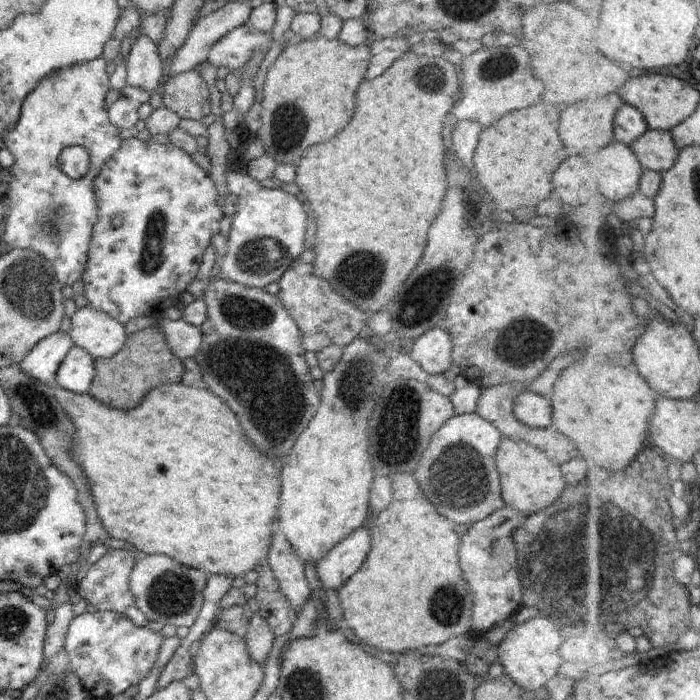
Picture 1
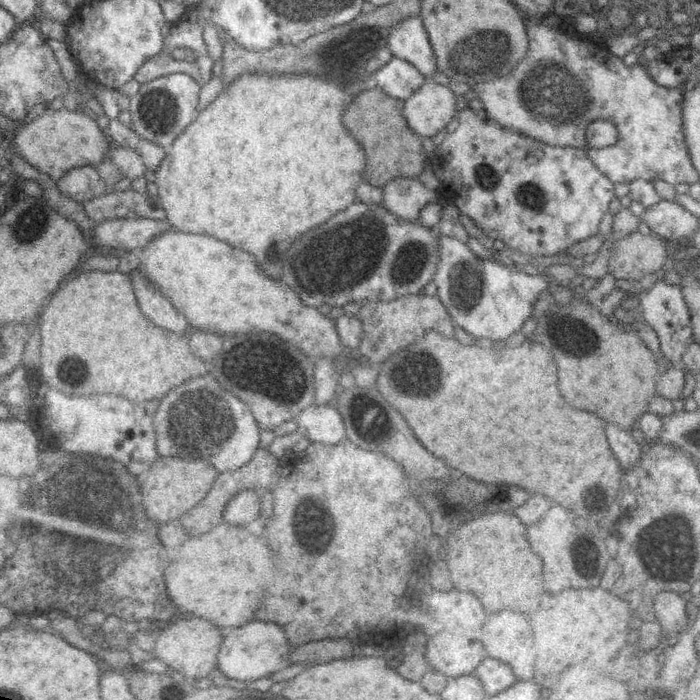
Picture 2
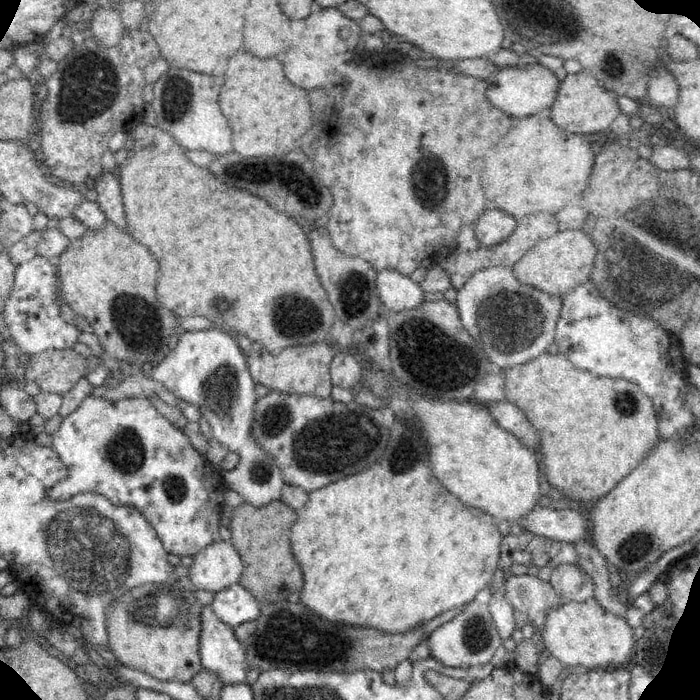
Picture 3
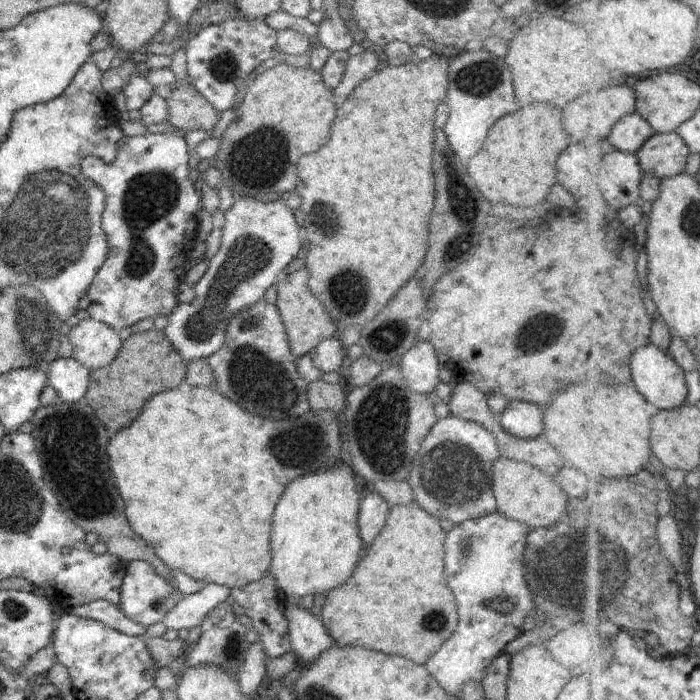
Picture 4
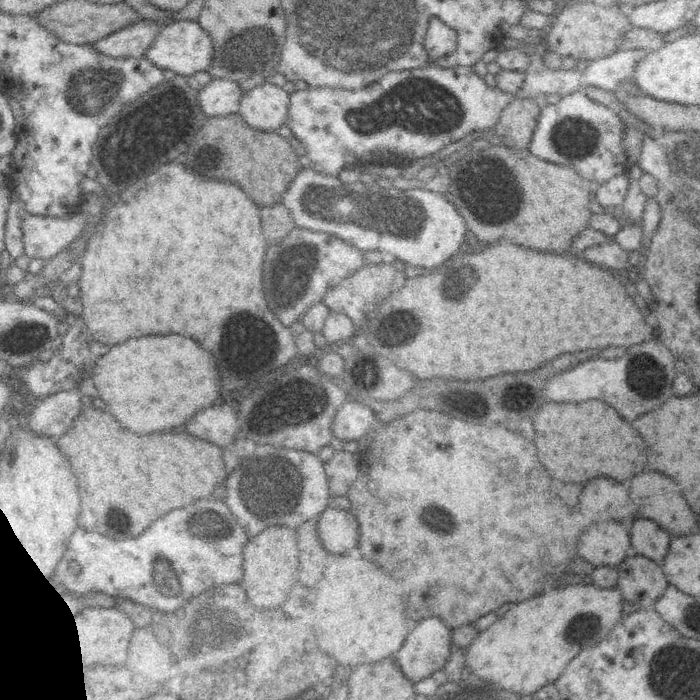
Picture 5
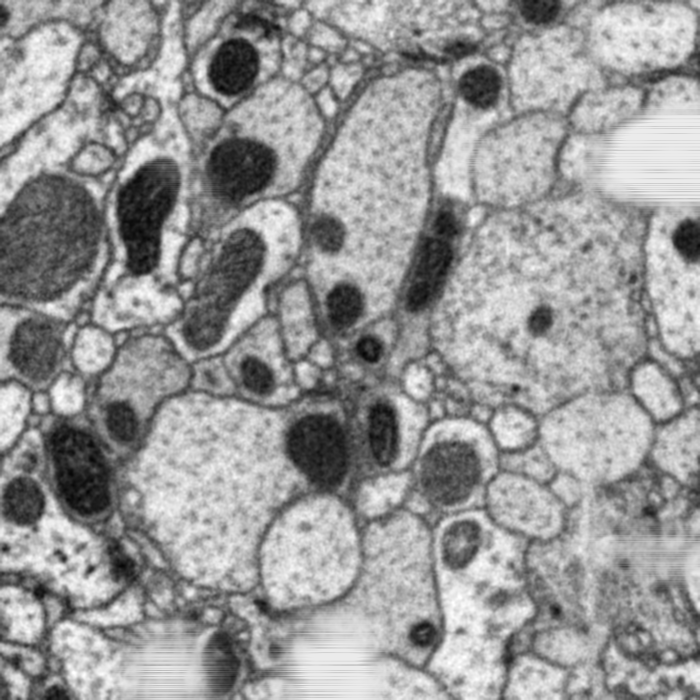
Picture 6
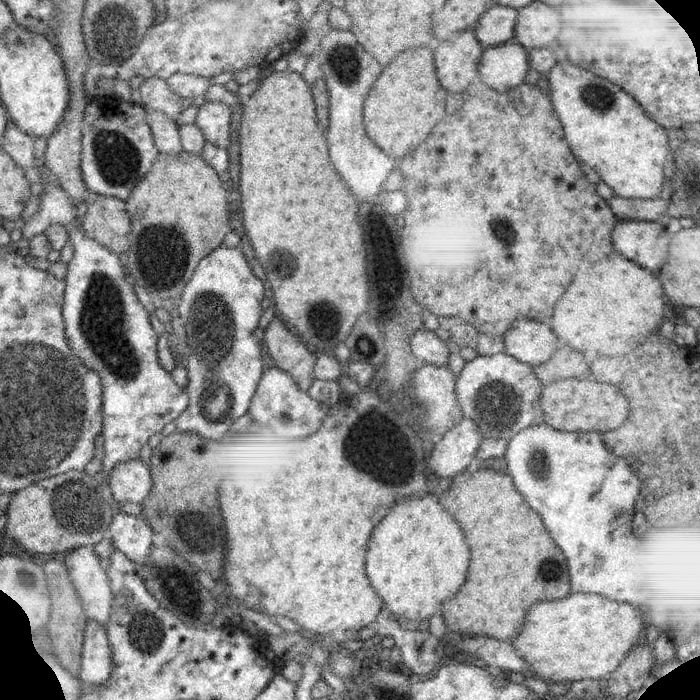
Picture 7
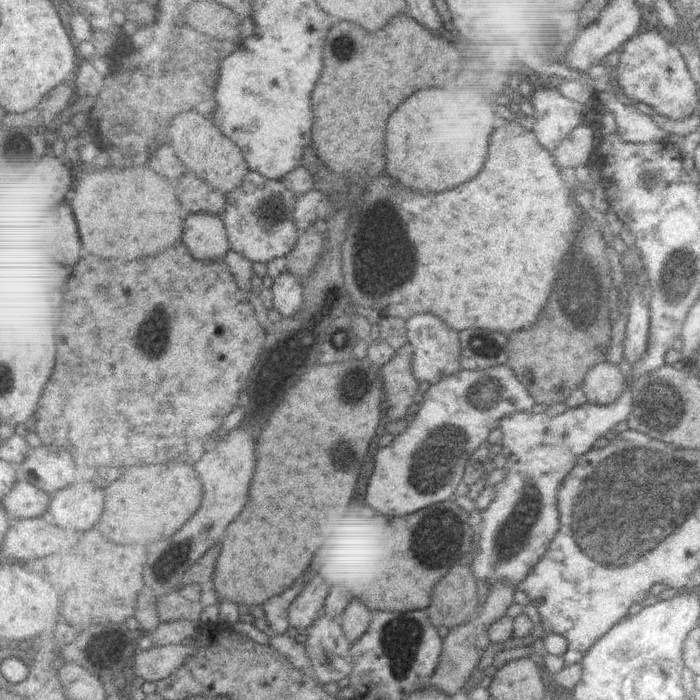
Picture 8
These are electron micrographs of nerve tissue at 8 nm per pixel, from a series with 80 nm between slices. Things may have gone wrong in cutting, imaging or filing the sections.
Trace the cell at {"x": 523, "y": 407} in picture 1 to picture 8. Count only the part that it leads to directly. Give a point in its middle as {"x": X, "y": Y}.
{"x": 203, "y": 234}

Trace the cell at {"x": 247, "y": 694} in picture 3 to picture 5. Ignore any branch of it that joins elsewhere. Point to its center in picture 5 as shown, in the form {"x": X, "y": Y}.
{"x": 135, "y": 39}

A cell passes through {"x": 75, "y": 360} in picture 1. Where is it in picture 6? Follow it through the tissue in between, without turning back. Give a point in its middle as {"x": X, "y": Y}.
{"x": 68, "y": 393}

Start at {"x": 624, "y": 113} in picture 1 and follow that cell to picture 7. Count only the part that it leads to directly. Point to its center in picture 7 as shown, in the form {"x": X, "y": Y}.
{"x": 499, "y": 25}

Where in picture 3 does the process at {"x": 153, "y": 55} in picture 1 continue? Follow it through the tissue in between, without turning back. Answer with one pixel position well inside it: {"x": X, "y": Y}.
{"x": 16, "y": 402}

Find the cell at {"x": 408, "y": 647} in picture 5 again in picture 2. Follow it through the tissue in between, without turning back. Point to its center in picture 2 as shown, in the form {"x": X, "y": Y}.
{"x": 259, "y": 652}

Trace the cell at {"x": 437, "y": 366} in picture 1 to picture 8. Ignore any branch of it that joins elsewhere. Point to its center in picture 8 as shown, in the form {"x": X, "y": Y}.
{"x": 287, "y": 295}

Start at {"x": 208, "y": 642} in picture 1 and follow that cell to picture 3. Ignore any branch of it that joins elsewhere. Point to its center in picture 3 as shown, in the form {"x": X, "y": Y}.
{"x": 580, "y": 633}

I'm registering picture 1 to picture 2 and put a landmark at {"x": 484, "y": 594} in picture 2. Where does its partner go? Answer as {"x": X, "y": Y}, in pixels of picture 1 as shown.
{"x": 552, "y": 158}

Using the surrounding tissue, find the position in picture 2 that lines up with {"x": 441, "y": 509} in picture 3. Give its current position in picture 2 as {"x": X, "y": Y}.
{"x": 222, "y": 219}

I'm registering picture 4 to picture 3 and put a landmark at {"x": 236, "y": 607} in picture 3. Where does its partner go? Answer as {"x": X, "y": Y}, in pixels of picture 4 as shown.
{"x": 70, "y": 377}

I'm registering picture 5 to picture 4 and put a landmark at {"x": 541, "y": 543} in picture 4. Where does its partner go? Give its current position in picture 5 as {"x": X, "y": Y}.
{"x": 235, "y": 596}

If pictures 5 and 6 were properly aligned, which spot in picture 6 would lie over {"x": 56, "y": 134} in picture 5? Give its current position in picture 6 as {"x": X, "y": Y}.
{"x": 46, "y": 552}

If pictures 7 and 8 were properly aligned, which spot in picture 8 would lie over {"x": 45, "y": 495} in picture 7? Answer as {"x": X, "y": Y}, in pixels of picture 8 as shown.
{"x": 677, "y": 435}

